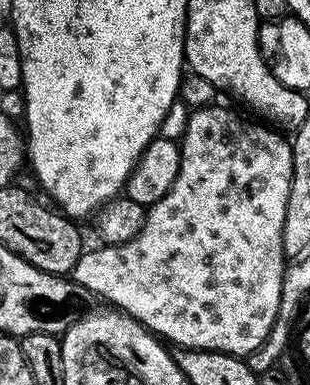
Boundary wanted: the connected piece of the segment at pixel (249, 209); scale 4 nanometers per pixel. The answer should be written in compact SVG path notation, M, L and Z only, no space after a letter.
M212 103L190 114L187 126L181 138L181 171L173 187L156 205L147 209L147 218L141 231L133 239L120 245L103 245L99 249L88 248L80 257L73 270L73 280L83 286L88 294L100 293L107 301L112 301L116 310L140 321L156 337L175 347L184 349L212 349L222 353L231 353L235 357L246 358L265 343L281 303L283 274L285 272L285 254L283 252L283 228L285 227L285 207L289 207L289 191L293 179L293 155L291 141L282 132L266 124L254 125L251 121L242 121L231 109L220 103Z

